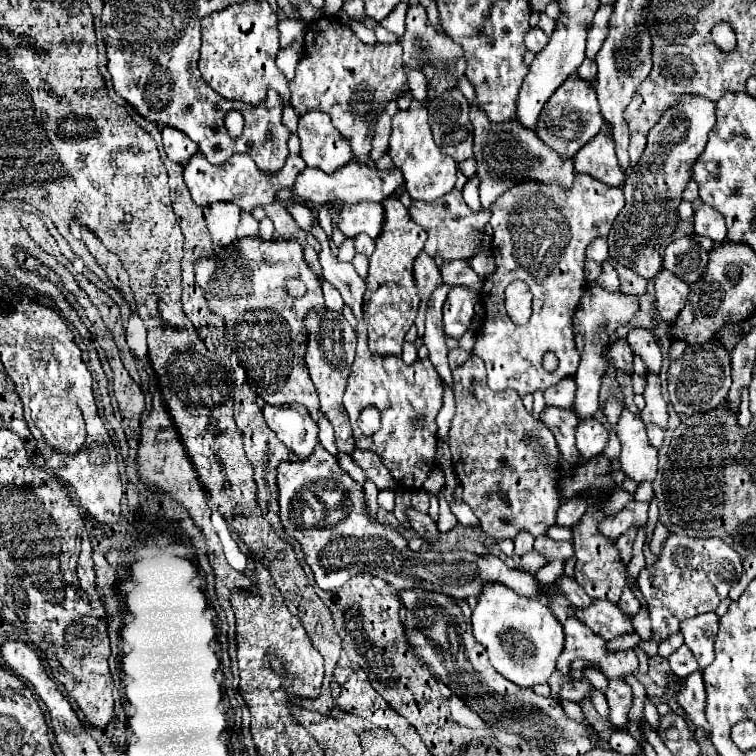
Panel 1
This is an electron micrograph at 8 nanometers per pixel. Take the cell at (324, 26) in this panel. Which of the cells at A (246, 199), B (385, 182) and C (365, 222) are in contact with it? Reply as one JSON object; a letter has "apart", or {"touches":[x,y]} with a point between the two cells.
{"A":"apart","B":{"touches":[358,163]},"C":"apart"}

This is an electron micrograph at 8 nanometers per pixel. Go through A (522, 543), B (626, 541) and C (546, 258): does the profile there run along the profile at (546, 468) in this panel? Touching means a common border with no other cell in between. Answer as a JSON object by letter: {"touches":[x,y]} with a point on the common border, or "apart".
{"A":{"touches":[526,532]},"B":"apart","C":{"touches":[486,378]}}

